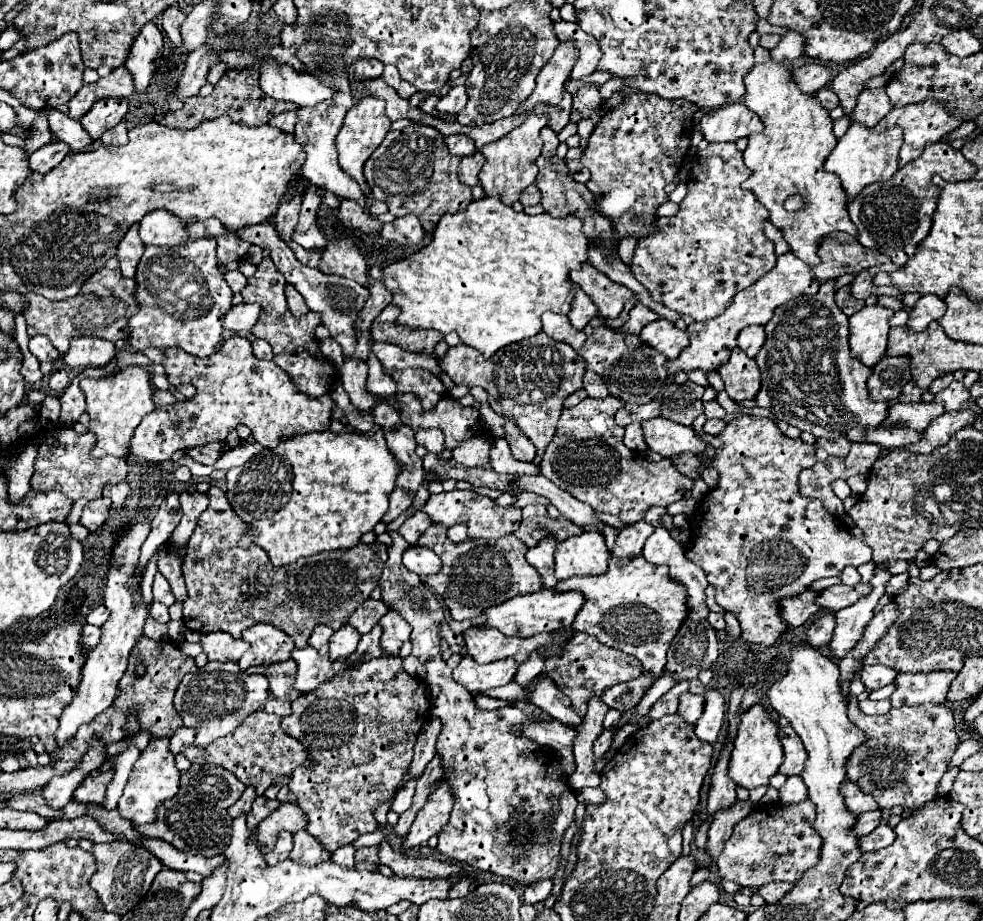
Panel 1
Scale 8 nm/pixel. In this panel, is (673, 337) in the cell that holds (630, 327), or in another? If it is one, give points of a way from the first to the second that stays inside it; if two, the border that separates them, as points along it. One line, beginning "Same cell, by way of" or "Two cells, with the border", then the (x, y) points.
Two cells, with the border (640, 334), (641, 330), (649, 322), (654, 322), (655, 320), (658, 320), (660, 318)

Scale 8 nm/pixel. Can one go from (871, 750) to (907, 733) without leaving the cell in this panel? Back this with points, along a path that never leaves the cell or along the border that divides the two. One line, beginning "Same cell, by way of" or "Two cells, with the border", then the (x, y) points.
Same cell, by way of (890, 748)

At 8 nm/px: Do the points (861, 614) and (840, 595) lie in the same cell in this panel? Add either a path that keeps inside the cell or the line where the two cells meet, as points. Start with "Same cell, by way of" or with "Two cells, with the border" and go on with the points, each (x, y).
Two cells, with the border (834, 612), (848, 608), (855, 604), (855, 602), (860, 601), (861, 598), (867, 596), (867, 594), (870, 594), (872, 586), (869, 584)

